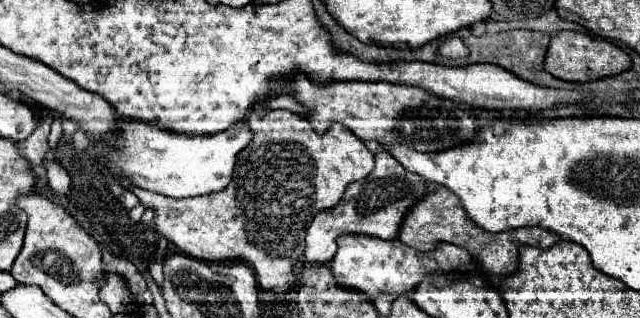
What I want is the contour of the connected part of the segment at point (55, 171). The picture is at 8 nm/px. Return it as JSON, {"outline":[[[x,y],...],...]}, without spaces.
{"outline":[[[46,159],[42,161],[42,165],[44,165],[46,175],[48,175],[48,179],[50,179],[50,187],[52,187],[54,191],[58,191],[58,193],[66,193],[66,195],[68,195],[70,177],[68,177],[66,169],[60,167],[56,161],[48,161],[48,163],[46,163]]]}

